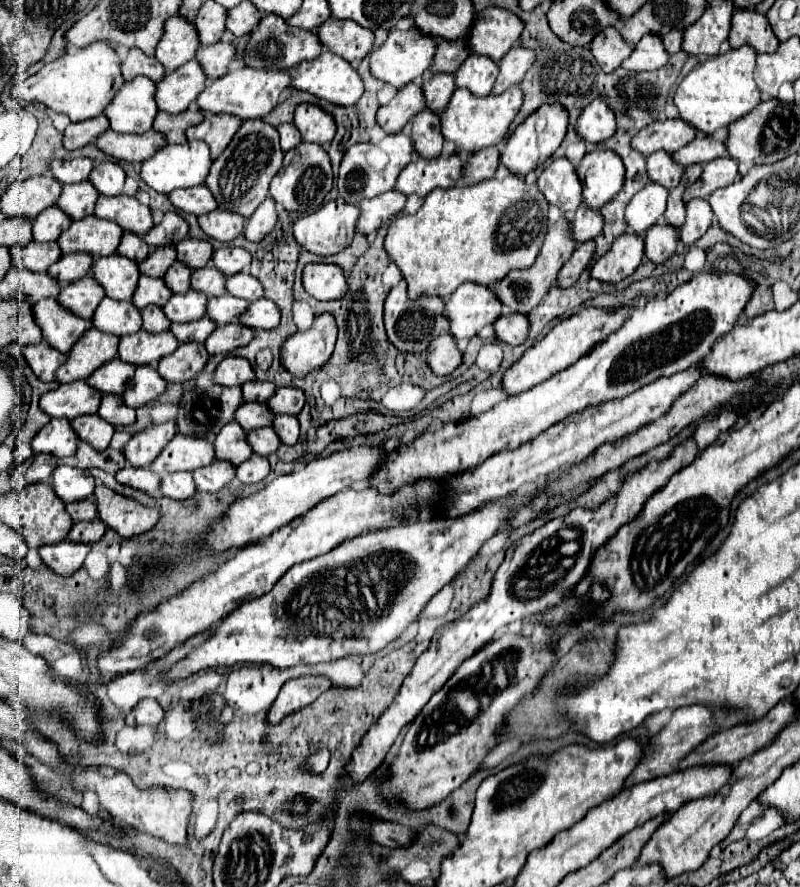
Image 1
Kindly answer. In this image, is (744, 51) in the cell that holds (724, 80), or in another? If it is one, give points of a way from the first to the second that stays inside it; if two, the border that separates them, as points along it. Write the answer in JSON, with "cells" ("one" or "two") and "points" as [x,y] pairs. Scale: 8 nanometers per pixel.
{"cells":"one","points":[[730,69]]}

